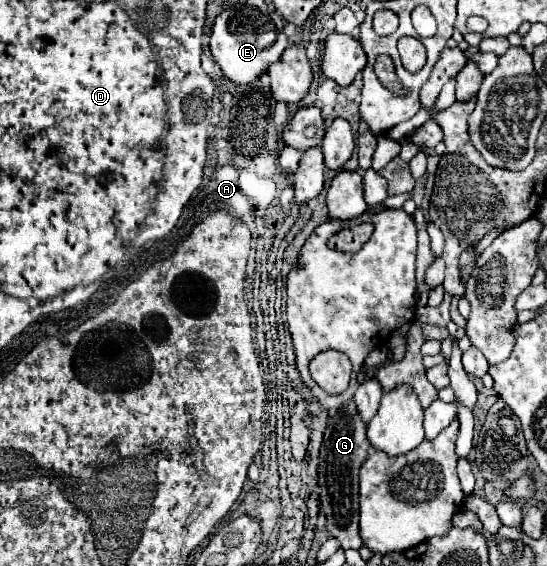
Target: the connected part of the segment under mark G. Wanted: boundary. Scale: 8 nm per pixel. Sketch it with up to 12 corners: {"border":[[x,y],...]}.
{"border":[[354,402],[330,414],[320,506],[344,550],[362,548],[358,470],[366,424]]}

